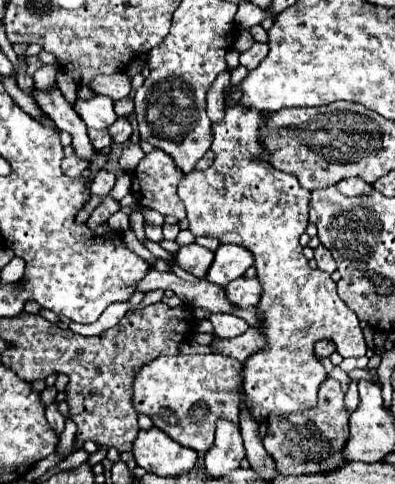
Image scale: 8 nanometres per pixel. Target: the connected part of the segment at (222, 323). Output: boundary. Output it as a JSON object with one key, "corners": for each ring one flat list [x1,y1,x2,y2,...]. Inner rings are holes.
{"corners":[[211,314,209,320,219,338,235,338,235,336,247,332,247,328,249,328,247,322,243,322,237,316,231,316,231,314]]}

